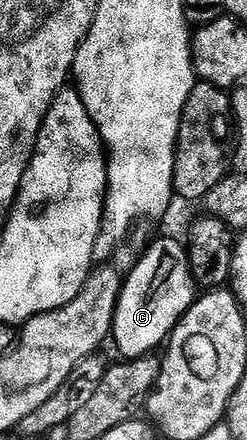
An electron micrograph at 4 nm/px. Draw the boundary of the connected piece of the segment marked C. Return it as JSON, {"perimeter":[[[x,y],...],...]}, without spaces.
{"perimeter":[[[179,239],[151,241],[145,251],[146,254],[141,255],[125,275],[114,310],[112,342],[114,340],[118,345],[121,357],[126,360],[153,355],[154,349],[169,339],[182,315],[198,296],[198,288],[190,272],[189,254]]]}

